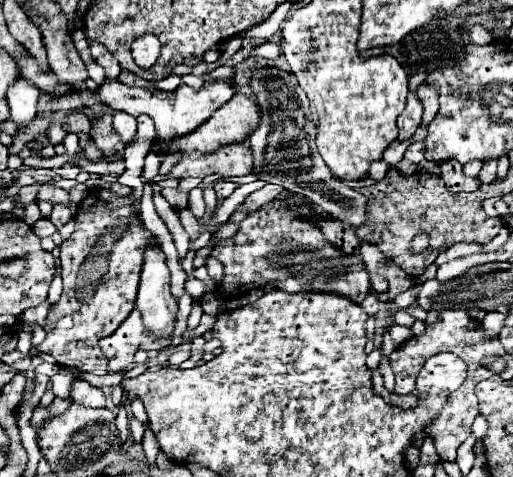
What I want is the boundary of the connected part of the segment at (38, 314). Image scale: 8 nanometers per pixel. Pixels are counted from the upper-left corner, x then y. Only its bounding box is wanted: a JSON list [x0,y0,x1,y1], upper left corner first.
[21,300,51,327]

